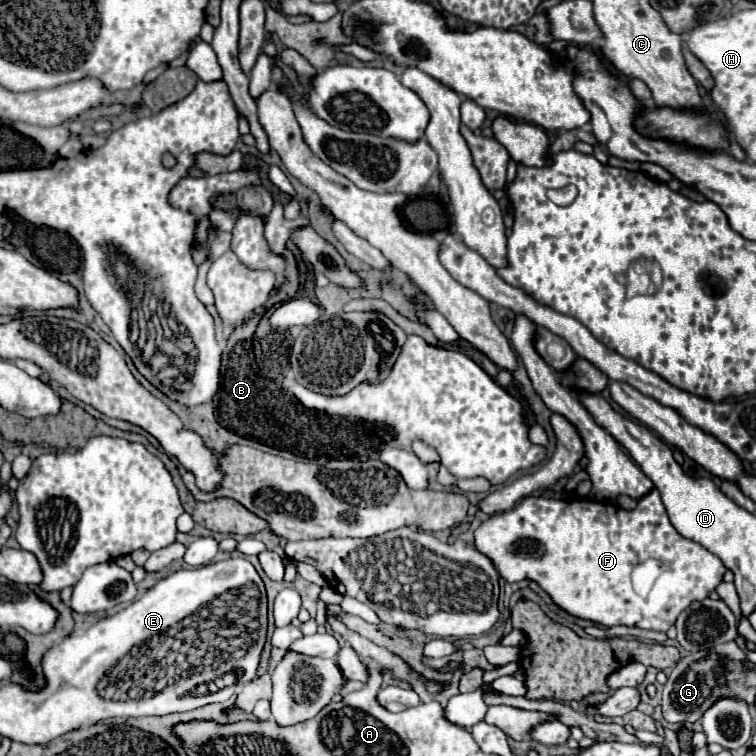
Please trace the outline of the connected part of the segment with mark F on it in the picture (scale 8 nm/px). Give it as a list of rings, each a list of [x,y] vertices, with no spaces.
[[[656,489],[650,491],[644,499],[640,499],[636,509],[632,509],[632,511],[620,509],[620,507],[616,507],[612,503],[596,503],[592,499],[568,499],[568,501],[564,501],[564,499],[526,497],[512,511],[496,513],[488,521],[484,521],[474,533],[474,545],[476,545],[476,549],[480,553],[484,553],[494,563],[494,567],[498,569],[498,573],[506,581],[514,583],[514,581],[522,581],[522,579],[532,579],[554,599],[554,603],[558,607],[562,607],[564,611],[568,611],[574,617],[580,617],[580,619],[586,619],[586,621],[592,621],[592,623],[600,623],[604,627],[614,627],[614,625],[628,625],[630,627],[630,625],[636,625],[636,627],[642,627],[642,629],[654,629],[654,631],[664,631],[666,633],[674,625],[680,611],[684,611],[684,607],[688,607],[688,603],[692,603],[692,599],[704,599],[704,597],[710,595],[710,591],[716,589],[716,585],[722,581],[722,575],[726,571],[724,563],[716,555],[712,555],[700,543],[682,537],[672,527],[672,523],[668,521],[666,509],[662,505],[660,493]]]

